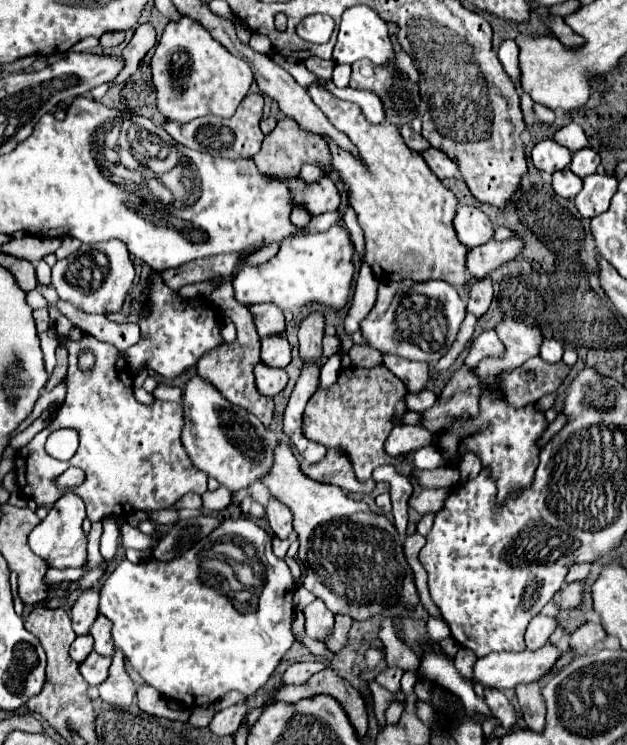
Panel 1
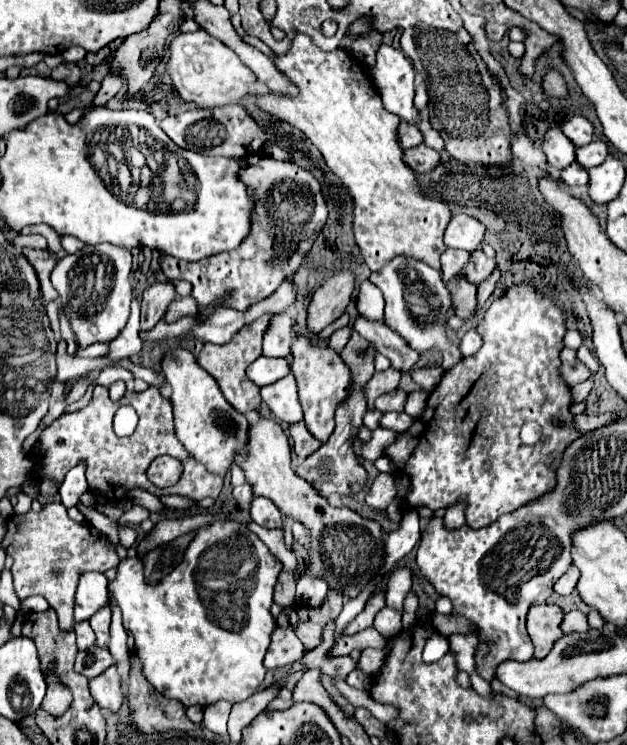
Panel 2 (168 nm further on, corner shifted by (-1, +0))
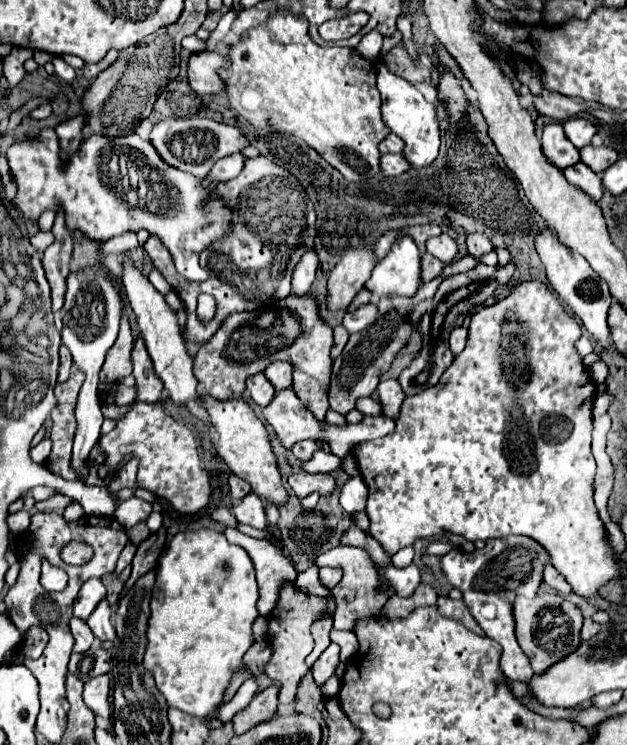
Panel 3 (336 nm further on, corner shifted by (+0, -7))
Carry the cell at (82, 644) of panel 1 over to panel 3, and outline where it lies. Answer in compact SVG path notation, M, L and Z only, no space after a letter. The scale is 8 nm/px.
M77 617L71 619L71 633L75 637L75 649L73 649L75 653L87 651L91 647L93 639L95 639L93 633L91 633L91 629L89 629L89 625L83 619L77 619Z

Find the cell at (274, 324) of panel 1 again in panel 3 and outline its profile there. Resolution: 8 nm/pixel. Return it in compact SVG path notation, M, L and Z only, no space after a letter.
M273 363L273 367L265 369L265 377L273 383L275 391L291 387L291 365L289 363Z

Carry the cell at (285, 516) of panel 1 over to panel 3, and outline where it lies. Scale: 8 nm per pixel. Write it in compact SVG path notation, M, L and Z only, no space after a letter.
M249 493L241 501L233 503L231 513L243 525L251 525L255 529L265 529L265 509L263 509L263 501L255 493Z

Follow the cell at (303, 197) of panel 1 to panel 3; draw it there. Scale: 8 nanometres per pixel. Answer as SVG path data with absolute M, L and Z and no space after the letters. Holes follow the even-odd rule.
M263 155L245 159L243 171L235 179L221 183L217 187L217 195L221 195L227 207L233 207L233 219L231 233L223 235L201 251L199 263L209 273L207 281L189 281L179 275L171 253L157 235L151 235L143 245L153 265L183 301L187 313L183 339L193 343L209 341L223 319L235 311L253 311L253 307L287 297L291 293L293 267L297 265L297 259L309 247L313 247L315 235L315 211L305 189L291 173L271 163ZM201 293L209 293L217 301L217 315L209 323L201 323L195 315L197 297Z

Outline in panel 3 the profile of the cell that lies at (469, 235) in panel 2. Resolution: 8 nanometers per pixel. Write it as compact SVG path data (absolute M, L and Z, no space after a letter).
M439 235L439 237L431 237L427 243L427 253L431 253L435 259L449 263L455 259L457 255L457 243L449 237L449 235Z

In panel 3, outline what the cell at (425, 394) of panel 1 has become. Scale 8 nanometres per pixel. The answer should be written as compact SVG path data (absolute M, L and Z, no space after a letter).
M373 397L359 399L357 405L355 405L355 409L359 409L363 415L381 415L381 405Z

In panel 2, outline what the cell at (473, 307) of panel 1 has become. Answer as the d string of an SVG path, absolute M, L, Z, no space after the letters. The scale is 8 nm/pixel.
M478 248L474 252L474 260L470 260L470 264L466 268L466 280L470 284L474 284L474 286L480 286L482 280L486 280L488 276L492 276L494 268L496 268L496 262L490 260L490 258L486 258L484 252Z

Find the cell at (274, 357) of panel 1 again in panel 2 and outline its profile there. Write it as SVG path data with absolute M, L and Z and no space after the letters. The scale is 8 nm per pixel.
M260 356L258 360L254 360L248 366L248 378L258 384L258 386L266 386L272 384L280 378L284 378L290 372L290 364L286 358L270 358L270 356Z

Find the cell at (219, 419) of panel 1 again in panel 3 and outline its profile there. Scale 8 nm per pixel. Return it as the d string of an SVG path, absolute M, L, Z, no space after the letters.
M125 255L125 263L123 263L123 275L121 275L125 293L129 297L129 305L133 307L133 313L137 317L137 325L139 325L139 333L145 341L147 353L155 365L155 373L157 377L163 381L165 389L169 391L171 399L175 403L185 405L189 399L199 401L199 391L197 391L197 379L193 375L193 361L187 355L183 337L181 337L181 329L175 317L175 311L167 305L165 297L149 283L147 275L143 275L139 271L139 267L133 265L133 261L129 259L129 255Z

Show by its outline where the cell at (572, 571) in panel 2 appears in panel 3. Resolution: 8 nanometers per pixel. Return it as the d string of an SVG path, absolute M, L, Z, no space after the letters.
M547 565L543 571L545 571L545 573L543 573L543 579L545 579L545 583L547 583L551 589L555 589L555 591L561 593L561 595L569 595L569 593L571 593L569 583L565 581L565 577L563 577L553 565Z

